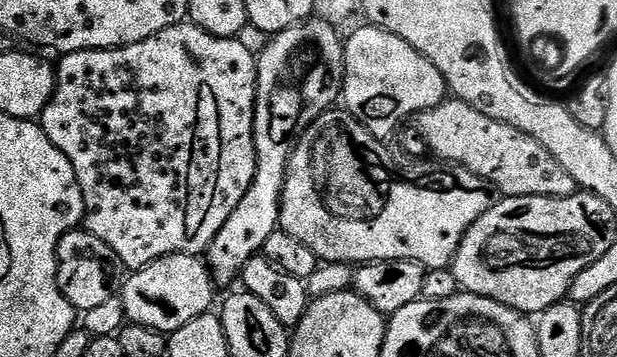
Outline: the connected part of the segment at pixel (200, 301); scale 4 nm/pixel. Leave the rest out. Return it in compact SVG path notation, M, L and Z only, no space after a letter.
M180 252L164 256L145 268L136 269L130 276L133 277L124 281L119 292L128 323L168 334L179 330L179 326L187 326L191 318L199 318L214 307L213 276L208 263L200 255Z

